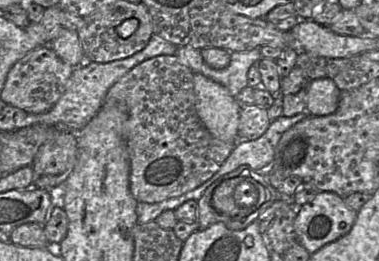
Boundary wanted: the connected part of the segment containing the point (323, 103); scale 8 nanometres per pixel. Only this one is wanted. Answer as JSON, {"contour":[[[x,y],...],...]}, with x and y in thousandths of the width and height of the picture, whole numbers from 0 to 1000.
{"contour":[[[826,303],[815,322],[807,425],[826,444],[876,437],[894,406],[900,360],[876,303]]]}

